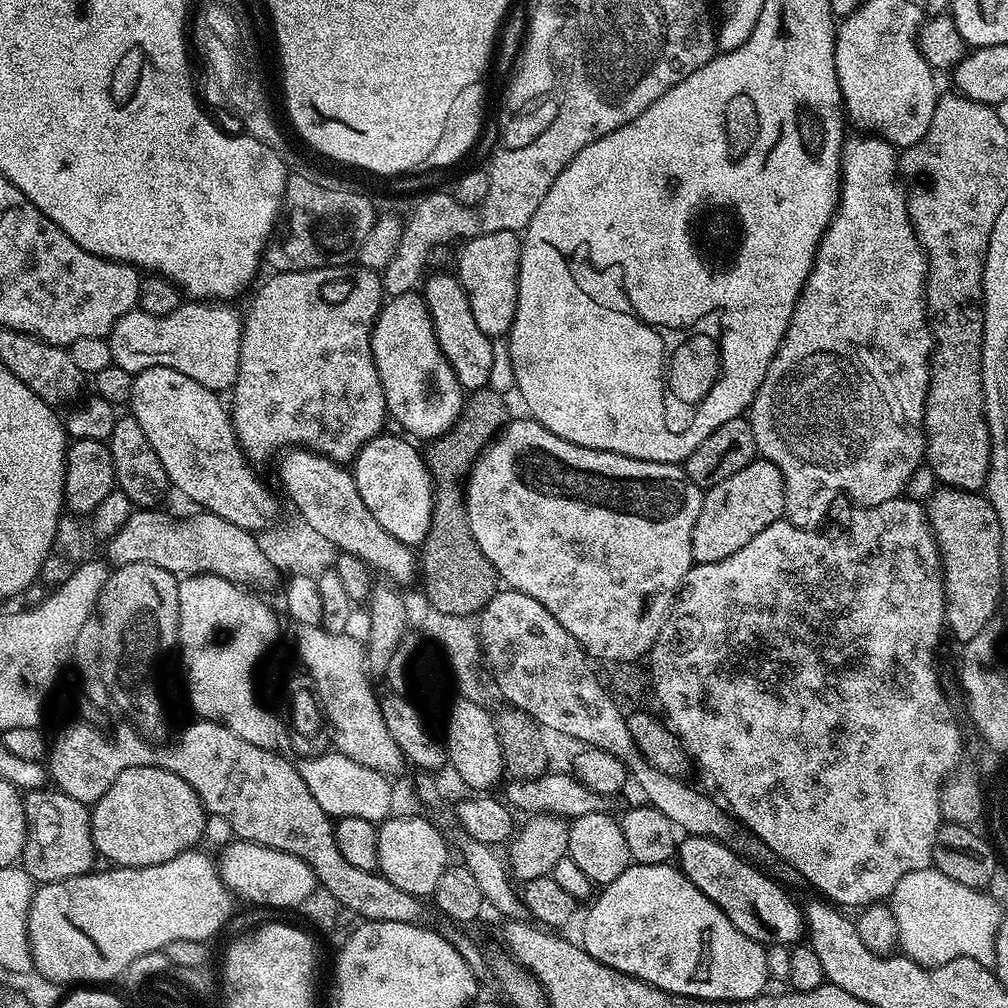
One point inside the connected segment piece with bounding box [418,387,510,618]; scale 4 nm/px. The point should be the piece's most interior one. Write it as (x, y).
(458, 579)

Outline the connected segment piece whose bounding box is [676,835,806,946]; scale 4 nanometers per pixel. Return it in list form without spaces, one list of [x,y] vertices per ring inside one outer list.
[[[687,835],[677,845],[676,862],[690,882],[726,914],[734,928],[751,940],[765,946],[801,943],[803,936],[800,935],[806,932],[804,914],[801,907],[788,897],[784,889],[787,887],[745,860],[727,844],[705,836]]]

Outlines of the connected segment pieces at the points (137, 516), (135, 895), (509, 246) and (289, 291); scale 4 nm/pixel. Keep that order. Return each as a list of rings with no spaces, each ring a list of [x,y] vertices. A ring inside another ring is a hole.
[[[151,508],[133,510],[130,518],[126,518],[126,523],[122,525],[122,530],[118,530],[118,534],[114,534],[106,542],[109,560],[107,563],[116,568],[127,564],[149,564],[158,566],[177,578],[211,574],[241,586],[268,584],[278,576],[277,568],[271,565],[269,559],[263,554],[262,544],[256,541],[259,539],[253,533],[242,530],[242,526],[234,526],[226,522],[226,518],[218,518],[213,512],[200,510],[197,513],[197,516],[192,516],[189,520],[167,520],[160,510]]]
[[[201,850],[178,854],[161,865],[145,868],[113,866],[108,872],[87,872],[74,878],[39,885],[32,893],[28,911],[28,941],[32,967],[48,980],[64,986],[96,986],[100,980],[120,978],[130,962],[151,952],[160,952],[178,938],[194,938],[205,942],[232,916],[234,897],[222,882],[215,859]]]
[[[510,230],[483,232],[467,241],[458,252],[454,265],[455,275],[466,290],[474,322],[489,338],[507,337],[516,317],[518,302],[518,278],[520,277],[520,246],[522,240]]]
[[[311,268],[305,272],[277,272],[269,275],[269,280],[257,290],[253,291],[252,305],[248,308],[248,316],[243,317],[242,323],[244,333],[242,334],[242,346],[240,347],[240,365],[236,375],[236,383],[230,389],[232,395],[232,408],[230,404],[230,419],[232,428],[236,431],[236,440],[240,447],[244,449],[245,456],[249,461],[264,460],[271,452],[279,453],[289,446],[303,446],[309,452],[317,452],[326,458],[330,458],[336,464],[345,466],[351,465],[356,459],[356,455],[375,436],[381,435],[385,431],[384,420],[389,419],[386,398],[382,390],[382,382],[378,378],[378,370],[374,366],[374,354],[372,353],[372,327],[376,325],[376,319],[380,313],[380,306],[386,299],[384,285],[381,277],[371,270],[357,271],[357,276],[353,278],[352,285],[348,288],[348,293],[341,298],[337,304],[331,304],[324,300],[320,291],[327,282],[327,271],[324,268]]]

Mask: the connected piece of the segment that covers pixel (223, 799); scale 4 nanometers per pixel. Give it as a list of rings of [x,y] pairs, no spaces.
[[[79,718],[73,719],[73,724],[66,725],[56,737],[54,735],[51,737],[50,747],[46,757],[46,767],[51,783],[55,785],[59,791],[65,792],[70,798],[78,798],[78,802],[92,806],[106,794],[107,788],[110,787],[111,783],[114,782],[116,778],[118,778],[118,774],[126,770],[127,767],[148,766],[164,768],[166,771],[172,771],[174,774],[178,775],[179,778],[185,779],[186,782],[193,787],[198,798],[201,799],[201,804],[207,812],[207,815],[212,818],[217,816],[218,819],[225,820],[225,822],[232,827],[233,833],[231,835],[233,837],[249,840],[250,842],[261,844],[262,846],[273,848],[274,850],[282,850],[286,854],[294,854],[298,858],[305,860],[305,862],[315,870],[319,887],[332,894],[341,909],[346,910],[346,908],[349,908],[354,915],[360,916],[356,918],[359,918],[361,921],[381,920],[382,922],[419,924],[425,919],[423,917],[424,908],[420,905],[423,903],[421,903],[414,894],[406,894],[406,890],[398,890],[398,886],[394,886],[394,882],[390,882],[387,878],[381,876],[379,871],[367,872],[366,870],[358,870],[358,866],[350,866],[350,862],[346,862],[346,858],[342,858],[342,850],[338,850],[338,842],[336,841],[336,829],[334,827],[333,817],[326,815],[322,810],[322,806],[318,806],[318,802],[314,802],[314,794],[310,794],[309,788],[306,787],[306,782],[302,782],[302,774],[295,763],[291,764],[286,757],[279,756],[281,754],[279,751],[263,748],[262,746],[254,746],[254,742],[246,742],[246,738],[238,738],[238,734],[234,734],[234,730],[230,730],[224,724],[215,724],[209,720],[202,720],[199,718],[193,719],[193,721],[193,724],[186,725],[185,728],[169,742],[169,744],[160,744],[164,742],[157,742],[155,739],[145,736],[139,728],[128,722],[123,722],[124,724],[118,725],[117,728],[113,730],[112,736],[107,736],[107,734],[104,733],[105,729],[103,727],[86,724]]]

